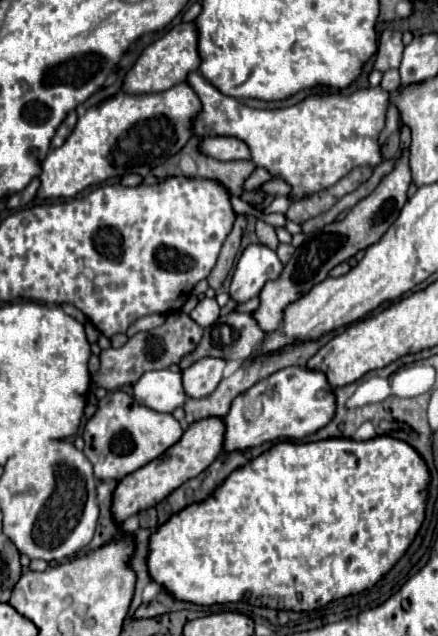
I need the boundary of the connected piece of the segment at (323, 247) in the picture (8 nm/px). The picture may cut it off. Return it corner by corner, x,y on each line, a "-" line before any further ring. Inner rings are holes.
404,151
404,155
396,161
396,167
390,175
386,175
380,185
362,201
358,201
350,211
348,215
342,219
342,221
334,221
326,227
322,227
320,231
316,233
310,233
306,235
304,243
294,251
294,255
290,257
290,261
284,265
282,273
278,275
278,279
274,281
268,281
262,291
258,293
258,299
260,299
260,305
258,309
252,313
254,321
258,321
258,327
264,331
264,333
272,333
276,331
280,325
282,325
282,319
284,319
284,309
298,301
300,297
304,297
314,285
322,283
328,273
348,261
350,257
354,257
358,251
362,249
368,249
370,245
378,243
380,237
388,231
388,227
396,221
400,209
404,207
406,203
406,195
408,195
408,187
410,187
410,167
408,167
408,151

